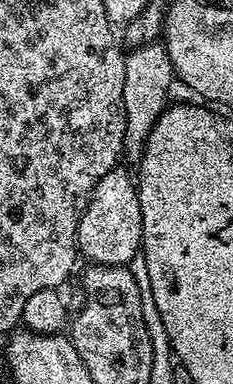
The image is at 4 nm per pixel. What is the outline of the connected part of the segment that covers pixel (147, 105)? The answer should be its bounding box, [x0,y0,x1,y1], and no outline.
[123,42,174,167]

